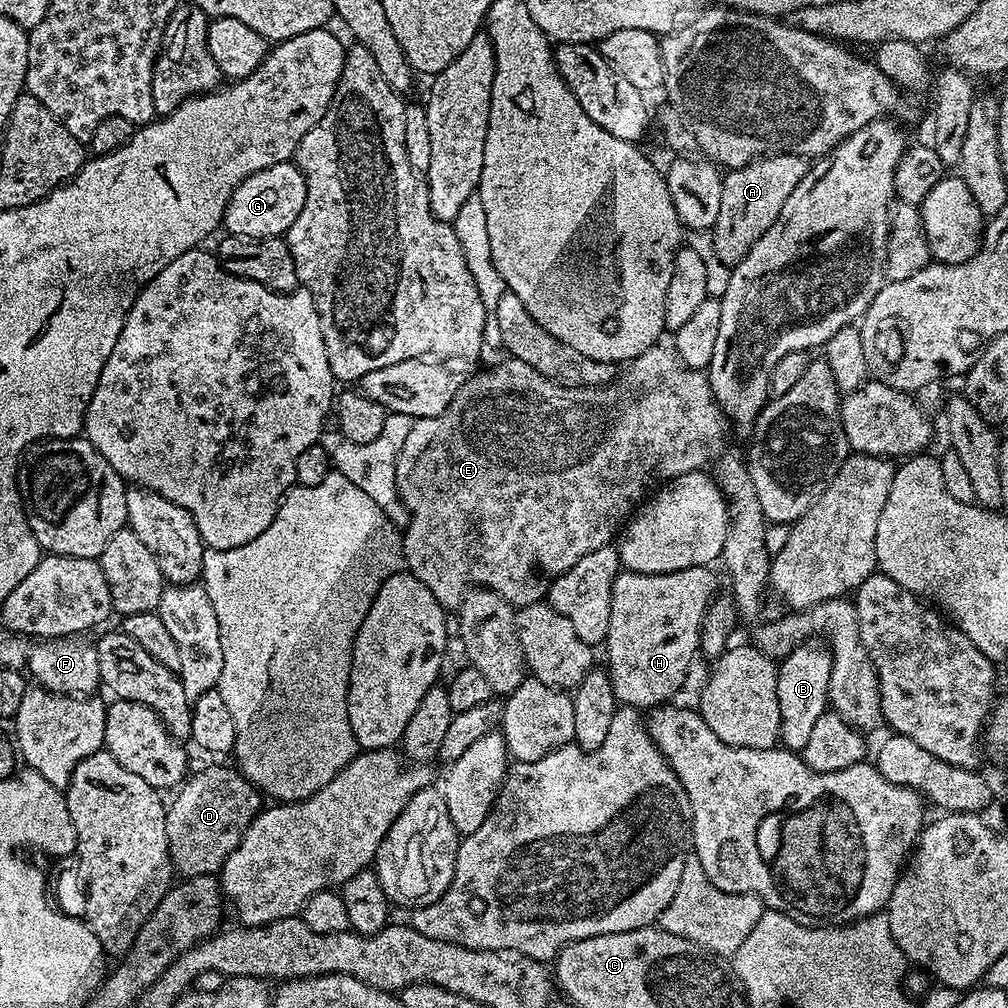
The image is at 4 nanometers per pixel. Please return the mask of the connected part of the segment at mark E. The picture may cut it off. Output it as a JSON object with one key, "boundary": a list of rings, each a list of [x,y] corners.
{"boundary":[[[657,342],[637,356],[625,367],[628,368],[625,372],[623,369],[619,379],[605,388],[567,388],[542,378],[542,374],[526,366],[526,362],[504,358],[501,364],[494,365],[489,372],[480,372],[470,377],[465,384],[463,381],[457,387],[456,397],[450,406],[446,406],[446,410],[442,410],[442,414],[413,419],[412,429],[396,464],[397,493],[409,512],[408,525],[402,532],[404,563],[407,571],[418,578],[418,582],[422,582],[422,586],[426,586],[434,598],[438,598],[444,609],[459,609],[464,595],[473,588],[488,588],[506,598],[517,609],[525,608],[527,604],[541,603],[547,597],[553,580],[570,570],[578,558],[590,554],[590,550],[598,550],[613,543],[622,525],[644,503],[649,493],[669,480],[705,467],[708,451],[718,447],[724,436],[726,420],[712,396],[707,375],[703,371],[686,367],[675,347],[671,343],[664,343]]]}

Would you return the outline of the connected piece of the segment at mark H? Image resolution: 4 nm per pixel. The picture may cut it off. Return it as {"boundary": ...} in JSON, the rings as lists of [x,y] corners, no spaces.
{"boundary":[[[699,564],[658,574],[622,570],[616,575],[610,598],[606,671],[614,686],[614,695],[621,705],[637,710],[651,710],[669,703],[673,699],[672,695],[683,686],[684,679],[692,668],[692,659],[698,656],[700,631],[704,628],[708,605],[717,595],[716,576],[712,570],[711,567]]]}

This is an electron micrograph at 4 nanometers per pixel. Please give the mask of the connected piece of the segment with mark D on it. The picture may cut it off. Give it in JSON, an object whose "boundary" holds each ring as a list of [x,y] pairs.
{"boundary":[[[212,764],[195,772],[175,789],[176,797],[166,808],[168,853],[180,878],[219,873],[224,859],[242,842],[244,831],[262,808],[261,793],[235,767]]]}

